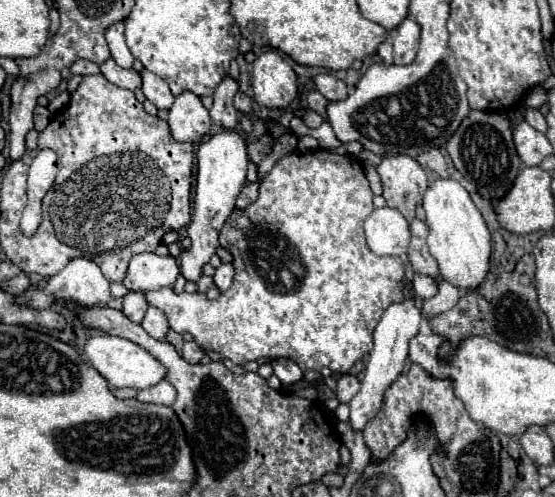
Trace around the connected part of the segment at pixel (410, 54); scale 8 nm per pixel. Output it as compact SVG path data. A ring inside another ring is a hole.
M410 16L398 26L394 40L394 64L410 64L418 52L420 26Z

